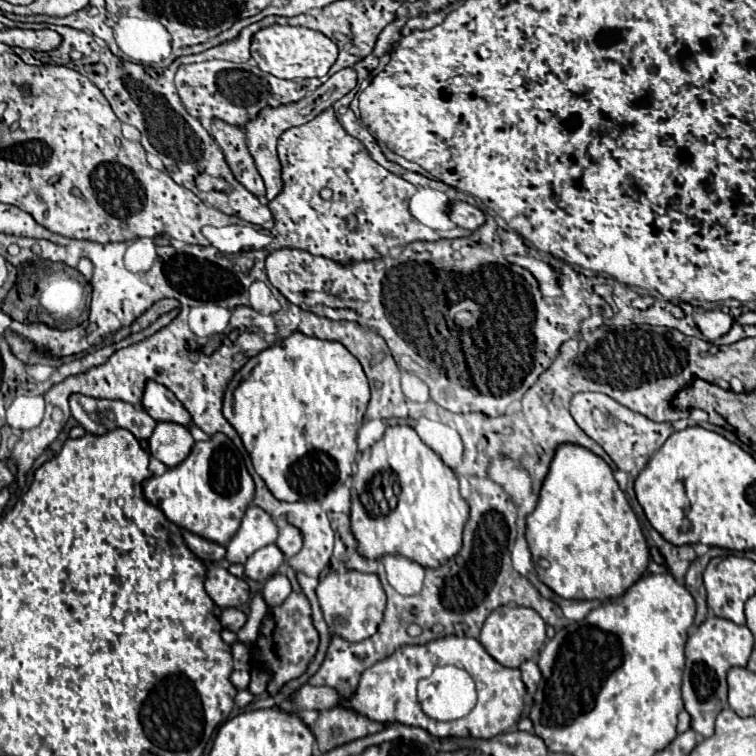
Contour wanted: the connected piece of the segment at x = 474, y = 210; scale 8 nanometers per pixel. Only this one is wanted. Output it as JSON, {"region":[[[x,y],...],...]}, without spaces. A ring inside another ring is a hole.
{"region":[[[454,201],[452,203],[452,221],[458,227],[476,231],[478,227],[482,227],[486,223],[486,215],[478,207],[472,207],[464,201]]]}

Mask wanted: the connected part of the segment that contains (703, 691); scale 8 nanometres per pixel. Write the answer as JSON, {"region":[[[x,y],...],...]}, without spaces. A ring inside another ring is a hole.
{"region":[[[708,615],[708,619],[690,635],[686,643],[686,669],[684,669],[684,683],[682,683],[682,699],[684,709],[692,717],[692,729],[702,737],[714,735],[714,721],[716,715],[728,703],[728,683],[726,673],[732,667],[746,667],[750,653],[754,649],[754,637],[748,627],[736,625],[728,619],[720,619]]]}

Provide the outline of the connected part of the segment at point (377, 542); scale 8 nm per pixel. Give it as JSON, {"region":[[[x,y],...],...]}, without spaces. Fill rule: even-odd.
{"region":[[[388,427],[384,437],[362,453],[352,491],[356,497],[350,511],[350,531],[362,557],[402,555],[422,567],[438,569],[460,551],[468,503],[458,491],[454,473],[422,443],[412,427]]]}

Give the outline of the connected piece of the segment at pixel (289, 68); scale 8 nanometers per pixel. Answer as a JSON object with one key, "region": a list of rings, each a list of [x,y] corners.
{"region":[[[272,25],[266,29],[260,29],[252,37],[252,59],[258,63],[258,67],[278,79],[312,79],[312,77],[324,77],[328,69],[338,59],[338,47],[334,41],[330,41],[326,35],[306,29],[306,27],[280,27]]]}

